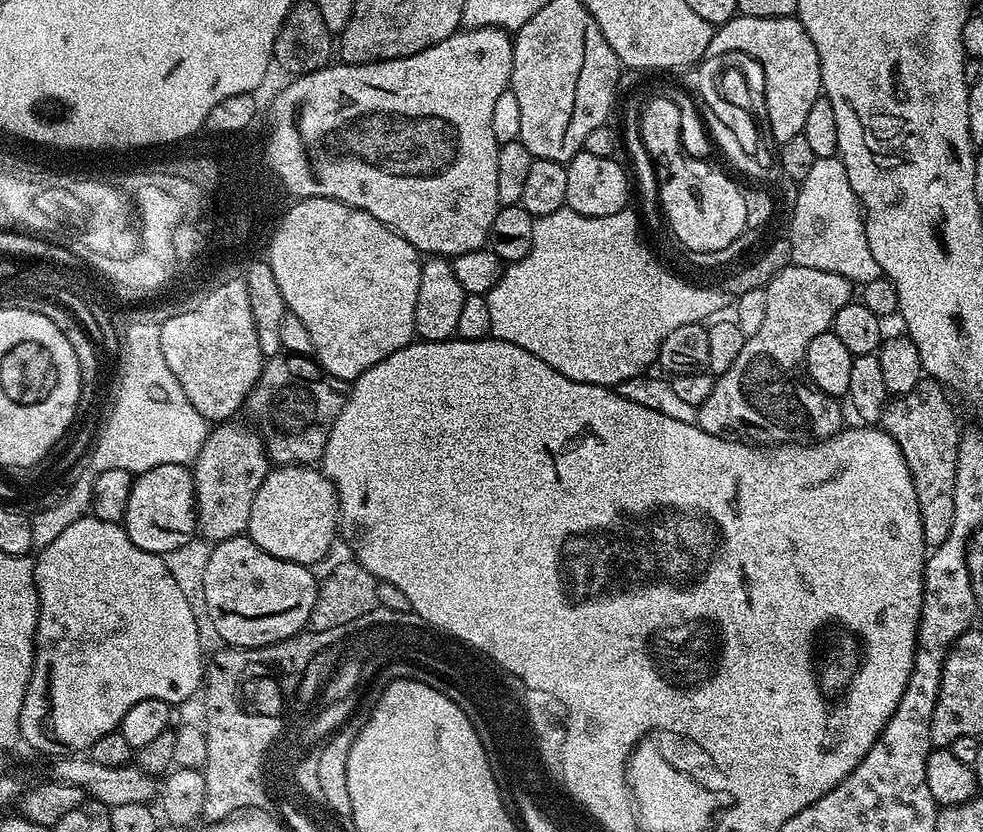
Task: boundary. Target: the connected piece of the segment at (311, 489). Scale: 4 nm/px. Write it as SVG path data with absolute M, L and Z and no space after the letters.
M286 464L273 467L262 486L258 486L246 535L266 550L266 554L274 554L274 558L316 566L331 550L332 539L335 536L337 539L339 519L340 502L336 499L336 488L323 471L316 466Z

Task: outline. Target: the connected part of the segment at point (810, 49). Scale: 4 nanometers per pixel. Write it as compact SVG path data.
M737 14L730 22L719 25L710 38L707 55L724 56L727 52L745 52L760 63L764 71L764 94L762 101L768 128L777 145L790 142L790 138L801 135L810 114L810 106L822 95L820 82L820 59L810 34L802 27L799 19L750 18Z

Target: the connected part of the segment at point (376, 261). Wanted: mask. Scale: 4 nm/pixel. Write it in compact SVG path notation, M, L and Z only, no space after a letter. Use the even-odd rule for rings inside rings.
M309 196L295 201L296 204L280 220L272 241L268 244L266 259L270 270L274 270L274 279L278 281L278 287L282 289L282 298L286 302L288 311L298 314L300 321L306 325L310 333L312 352L320 367L325 368L331 376L337 376L340 380L354 381L360 377L370 366L382 362L382 358L390 358L398 350L413 343L416 331L416 303L418 302L418 282L420 281L421 253L406 238L402 238L392 228L387 228L378 218L366 214L357 208L351 208L337 200L327 200L325 196Z

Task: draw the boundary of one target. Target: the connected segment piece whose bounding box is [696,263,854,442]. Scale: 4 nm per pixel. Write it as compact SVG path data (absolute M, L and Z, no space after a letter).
M790 263L763 290L766 294L766 318L763 319L758 332L745 339L734 366L730 366L730 370L726 370L721 376L715 377L710 398L706 398L706 402L702 402L696 409L696 424L711 436L727 437L732 433L756 442L829 440L846 424L844 412L840 409L841 401L812 385L804 370L804 351L806 346L810 346L810 338L818 338L818 334L831 329L834 318L838 310L842 310L842 306L853 303L853 281L842 274L814 270L814 266Z

